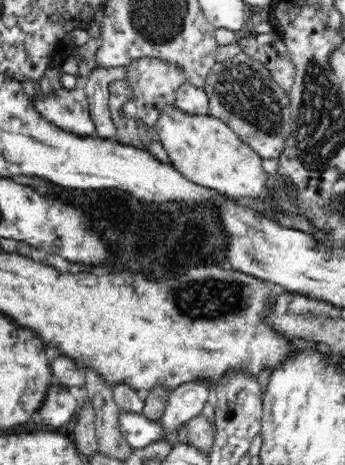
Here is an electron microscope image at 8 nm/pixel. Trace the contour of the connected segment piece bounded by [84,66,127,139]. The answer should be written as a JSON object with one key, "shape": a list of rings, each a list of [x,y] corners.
{"shape":[[[125,67],[98,68],[98,70],[90,72],[84,90],[87,94],[88,108],[94,125],[95,137],[111,139],[115,136],[116,128],[110,120],[110,110],[108,109],[109,82],[126,78],[127,69]]]}

